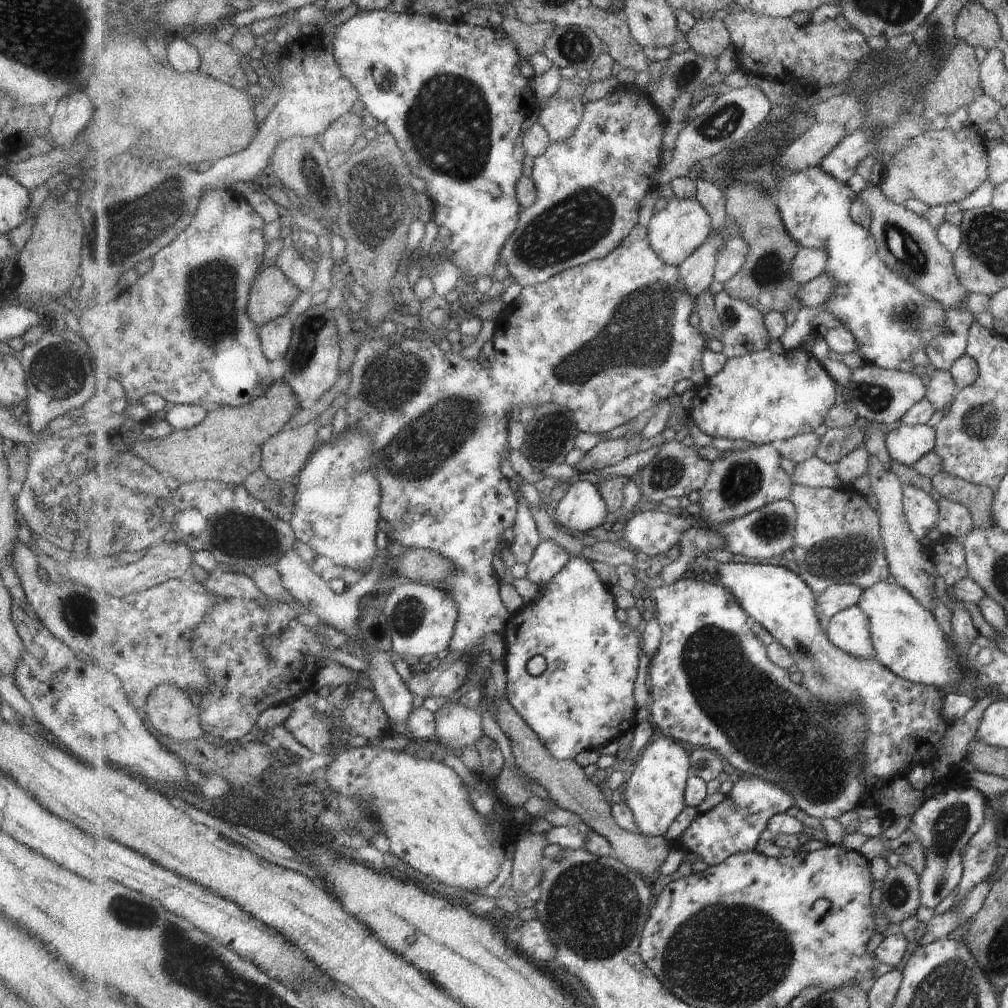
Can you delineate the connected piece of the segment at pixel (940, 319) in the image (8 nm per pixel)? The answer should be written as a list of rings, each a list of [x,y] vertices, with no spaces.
[[[822,166],[811,167],[798,173],[785,171],[784,169],[782,169],[781,172],[782,178],[780,179],[780,187],[776,193],[777,196],[775,196],[775,198],[778,205],[778,211],[781,213],[787,232],[790,233],[790,235],[798,242],[799,246],[801,247],[826,250],[829,255],[829,264],[825,269],[825,274],[829,275],[833,280],[839,282],[839,284],[835,287],[833,294],[830,296],[830,299],[827,300],[823,306],[825,306],[826,310],[831,314],[834,314],[842,322],[844,327],[848,328],[849,332],[851,332],[851,334],[853,334],[853,336],[856,338],[857,353],[859,356],[861,356],[864,363],[871,363],[881,367],[882,369],[893,369],[896,371],[901,371],[902,373],[913,372],[912,368],[914,366],[913,363],[911,363],[911,353],[915,352],[915,350],[925,349],[936,337],[944,332],[946,308],[943,308],[940,303],[930,299],[928,296],[925,296],[925,294],[923,294],[918,288],[915,288],[915,286],[913,286],[913,284],[908,281],[908,278],[904,274],[889,268],[878,251],[878,244],[876,243],[873,230],[871,228],[864,228],[863,226],[857,224],[857,222],[853,222],[853,220],[851,220],[851,214],[849,214],[849,210],[851,210],[851,204],[853,204],[853,200],[858,198],[858,194],[849,188],[849,184],[837,180],[837,178],[834,176],[827,174],[822,169]]]

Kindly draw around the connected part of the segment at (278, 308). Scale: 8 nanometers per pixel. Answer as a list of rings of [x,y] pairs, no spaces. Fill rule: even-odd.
[[[265,266],[253,283],[247,303],[248,315],[262,327],[276,318],[288,316],[291,304],[300,293],[300,288],[279,267]]]

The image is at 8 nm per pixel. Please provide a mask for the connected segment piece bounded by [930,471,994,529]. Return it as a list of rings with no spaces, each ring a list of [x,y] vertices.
[[[945,471],[934,474],[930,480],[932,489],[940,497],[966,507],[970,514],[971,529],[983,529],[994,524],[989,516],[993,500],[993,491],[990,488],[968,483]]]

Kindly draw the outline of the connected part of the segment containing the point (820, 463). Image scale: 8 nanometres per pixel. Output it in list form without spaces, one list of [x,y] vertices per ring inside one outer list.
[[[815,456],[805,462],[795,464],[792,472],[795,485],[839,489],[845,486],[837,472],[837,466]]]

